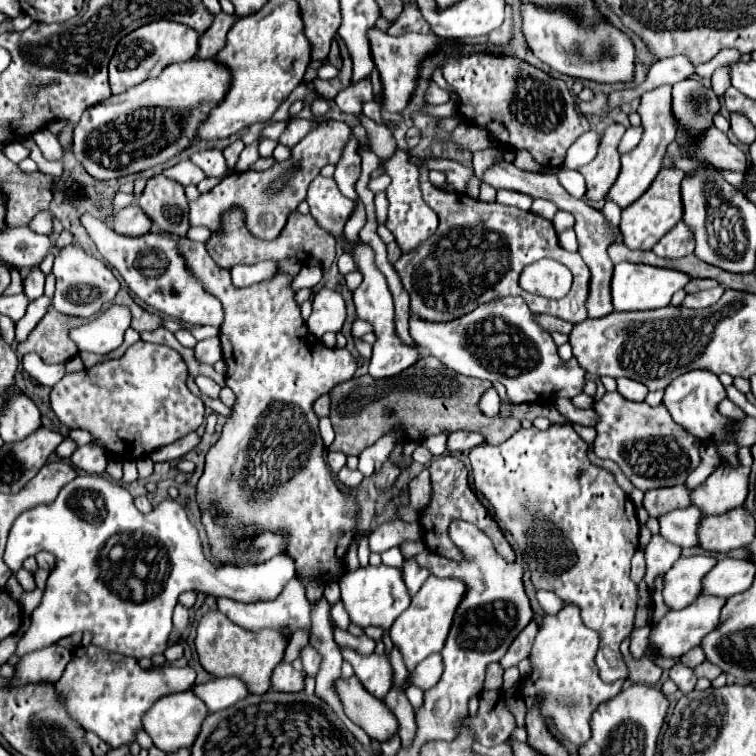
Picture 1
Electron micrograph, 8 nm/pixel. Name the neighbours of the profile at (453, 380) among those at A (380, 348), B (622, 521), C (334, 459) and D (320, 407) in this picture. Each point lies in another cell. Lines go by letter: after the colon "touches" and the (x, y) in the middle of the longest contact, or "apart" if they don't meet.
A: touches (397, 373)
B: touches (504, 440)
C: touches (340, 451)
D: touches (331, 404)

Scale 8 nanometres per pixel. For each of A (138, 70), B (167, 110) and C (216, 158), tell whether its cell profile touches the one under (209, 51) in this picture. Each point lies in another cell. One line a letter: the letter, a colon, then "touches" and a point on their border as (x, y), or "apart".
A: touches (197, 46)
B: touches (204, 58)
C: apart

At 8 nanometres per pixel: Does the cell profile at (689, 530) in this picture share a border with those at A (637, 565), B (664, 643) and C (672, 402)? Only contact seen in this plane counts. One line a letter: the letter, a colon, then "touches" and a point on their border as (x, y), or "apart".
A: apart
B: apart
C: apart

